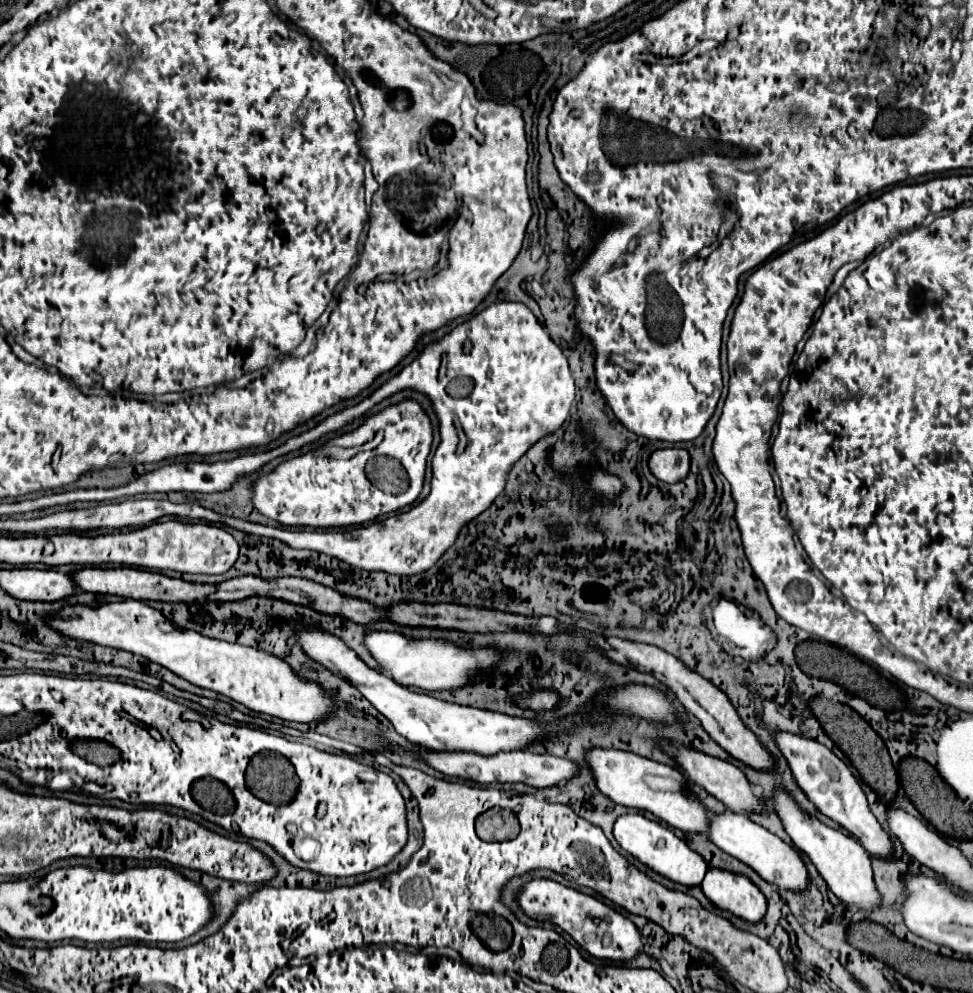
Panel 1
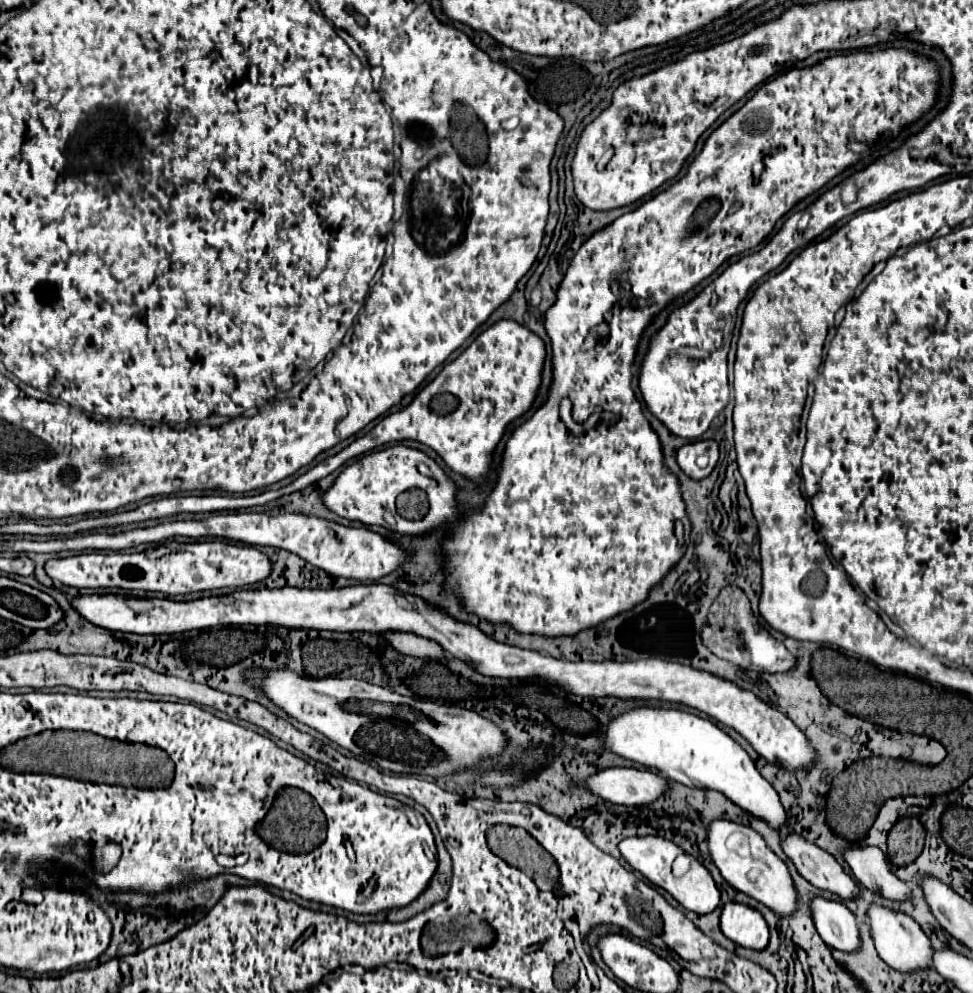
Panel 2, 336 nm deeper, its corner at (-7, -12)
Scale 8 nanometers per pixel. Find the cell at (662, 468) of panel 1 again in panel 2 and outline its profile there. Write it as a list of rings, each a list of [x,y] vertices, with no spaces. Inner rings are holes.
[[[705,439],[705,441],[695,441],[695,443],[687,443],[677,451],[677,463],[679,467],[691,477],[691,479],[703,479],[711,473],[711,469],[715,467],[719,459],[719,445],[715,445],[715,441]],[[707,453],[707,465],[699,467],[697,459],[701,455]]]

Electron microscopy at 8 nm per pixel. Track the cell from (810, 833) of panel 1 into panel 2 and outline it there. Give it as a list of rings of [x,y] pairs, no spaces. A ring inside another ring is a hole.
[[[873,905],[867,911],[867,915],[869,915],[871,937],[875,941],[877,953],[889,967],[893,967],[895,971],[901,971],[901,973],[933,969],[933,947],[931,947],[931,941],[909,915],[897,913],[897,911],[891,911],[887,907],[879,907],[879,905]]]

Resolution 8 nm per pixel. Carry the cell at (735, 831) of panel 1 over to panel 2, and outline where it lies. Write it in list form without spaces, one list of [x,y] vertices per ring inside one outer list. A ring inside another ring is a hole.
[[[815,897],[811,901],[811,909],[815,927],[831,949],[845,953],[855,953],[861,949],[861,935],[855,923],[855,915],[843,903]]]

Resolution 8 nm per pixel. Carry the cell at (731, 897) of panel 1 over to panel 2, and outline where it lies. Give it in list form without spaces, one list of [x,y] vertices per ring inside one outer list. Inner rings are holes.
[[[727,903],[721,911],[721,931],[733,943],[761,951],[769,943],[769,927],[759,911],[741,905]]]

